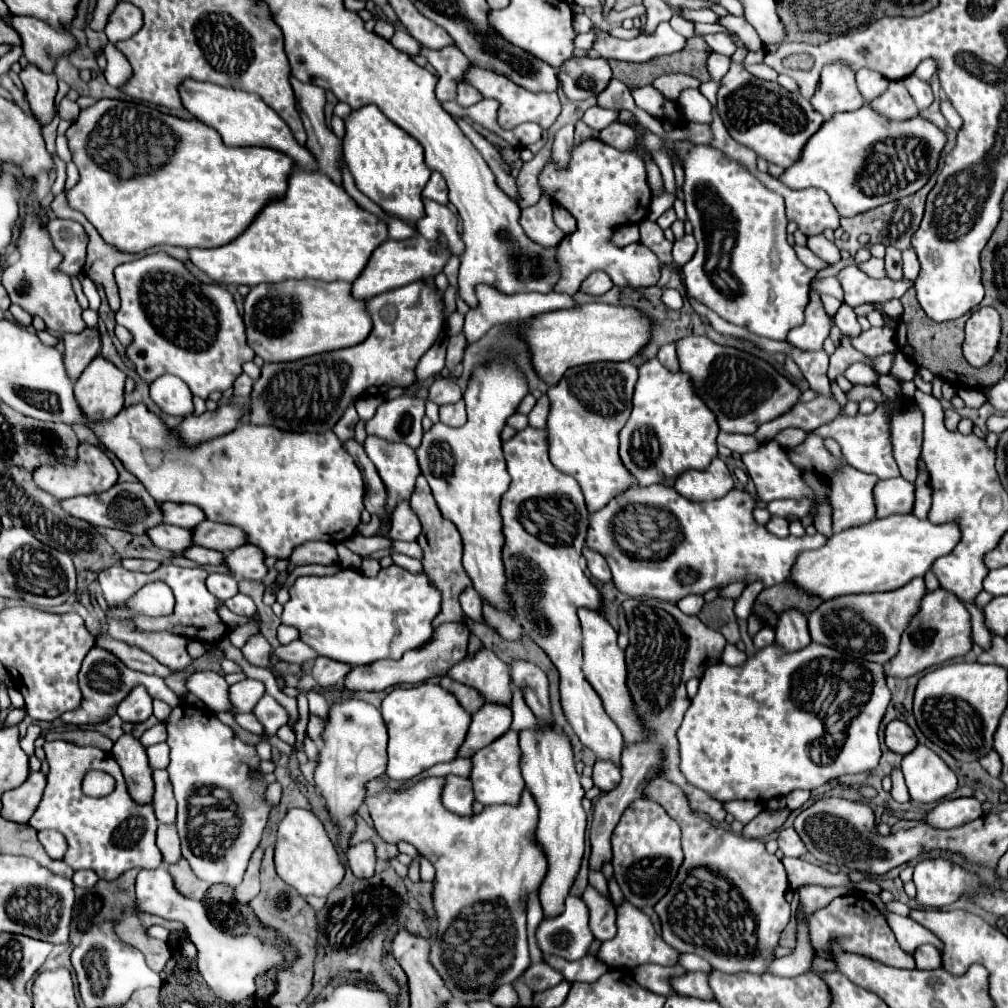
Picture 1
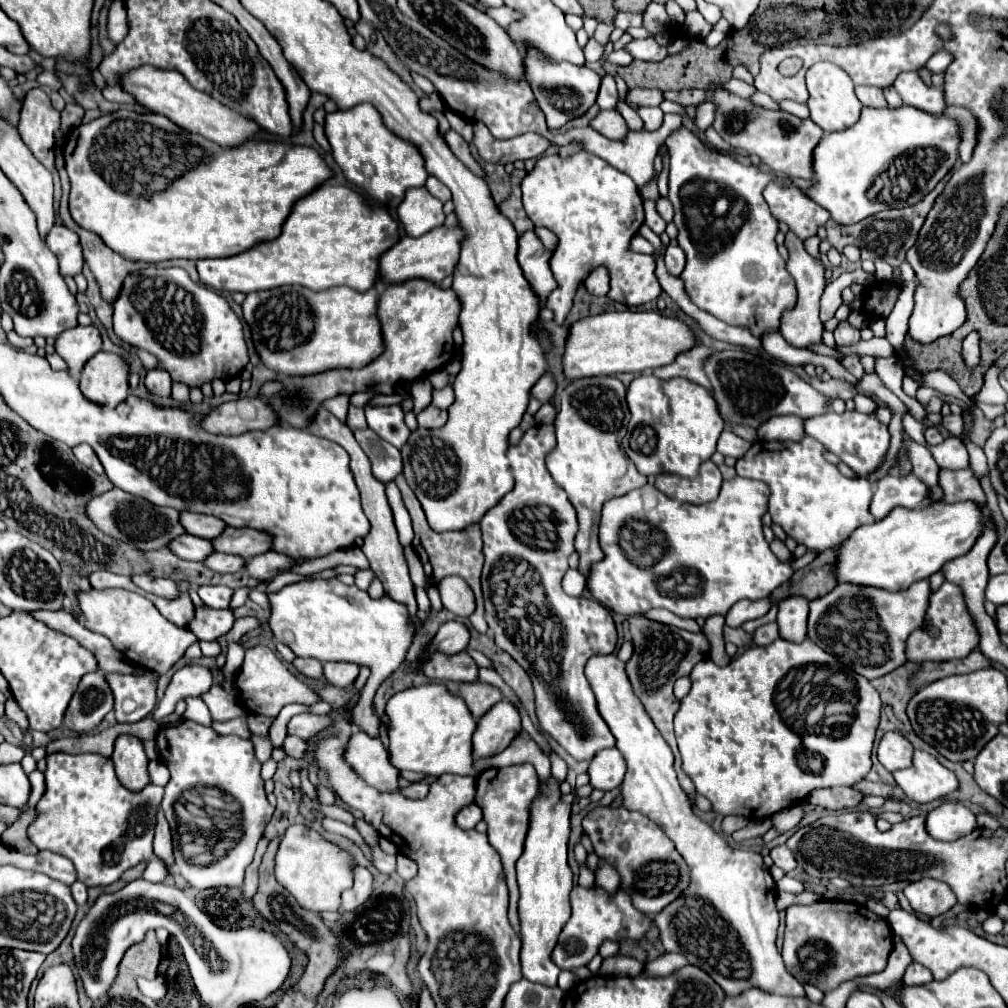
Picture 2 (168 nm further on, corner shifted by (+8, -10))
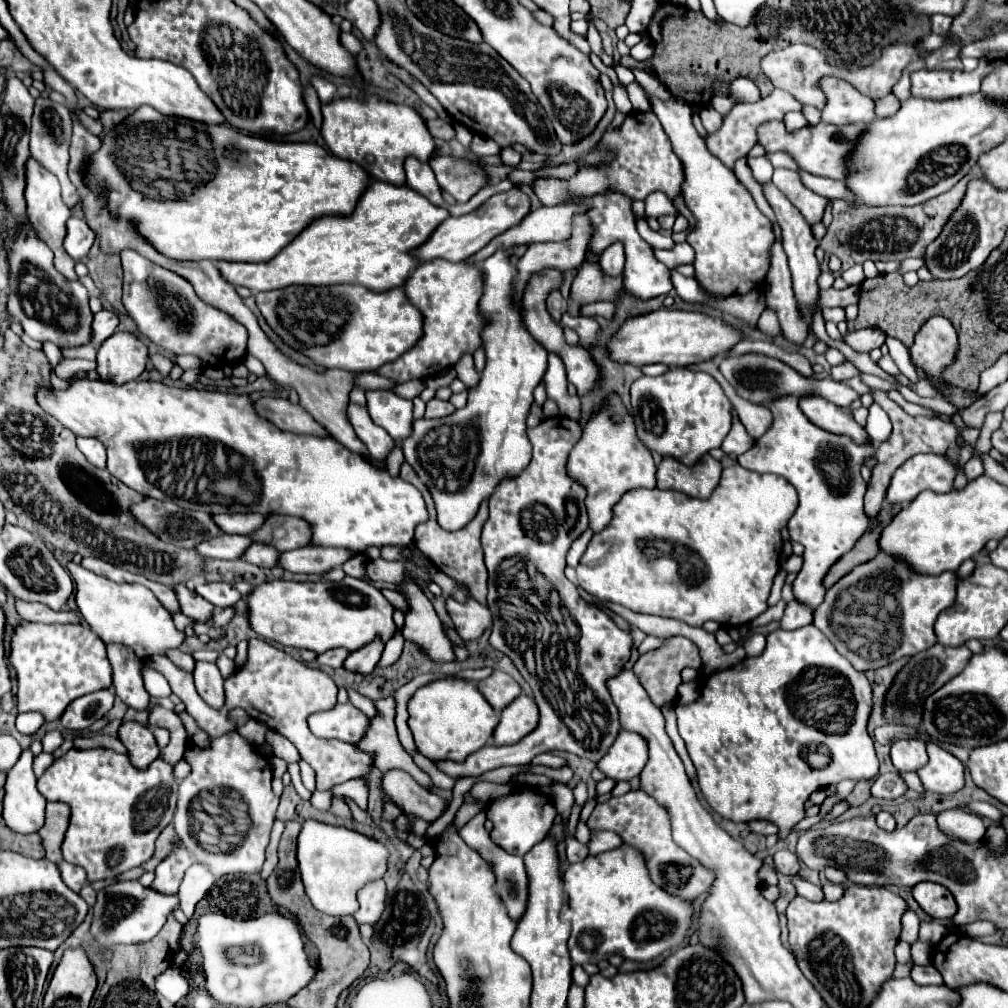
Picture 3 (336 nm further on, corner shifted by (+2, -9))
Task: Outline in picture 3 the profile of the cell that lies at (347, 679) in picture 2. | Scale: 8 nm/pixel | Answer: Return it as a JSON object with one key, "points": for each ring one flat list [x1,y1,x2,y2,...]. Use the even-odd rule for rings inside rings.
{"points":[[374,640,374,644,368,644,368,646,360,648,358,652,352,652,352,654,346,658,344,668,350,670,350,672,370,674,370,672,374,670,374,666,378,664,382,650,384,650,382,642,380,642,380,640]]}

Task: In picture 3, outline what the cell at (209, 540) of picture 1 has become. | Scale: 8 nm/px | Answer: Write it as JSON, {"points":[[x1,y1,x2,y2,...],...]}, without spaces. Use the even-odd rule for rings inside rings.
{"points":[[268,516,264,524,250,534,252,542,270,544,274,548,280,548,280,552,302,548,310,542,310,526,292,516]]}

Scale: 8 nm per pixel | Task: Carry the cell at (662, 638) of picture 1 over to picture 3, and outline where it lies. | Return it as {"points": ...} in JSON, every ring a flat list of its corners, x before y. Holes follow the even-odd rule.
{"points":[[672,636,672,638,666,638,662,640,662,646,656,648,656,650,650,650,646,654,642,654,636,664,634,664,634,672,640,680,640,684,644,686,644,690,648,692,650,700,654,702,654,706,662,708,664,704,670,704,670,702,676,702,678,700,678,686,680,686,680,672,686,668,686,666,692,666,696,670,702,668,702,658,700,658,700,652,698,652,698,646,684,638,684,636]]}

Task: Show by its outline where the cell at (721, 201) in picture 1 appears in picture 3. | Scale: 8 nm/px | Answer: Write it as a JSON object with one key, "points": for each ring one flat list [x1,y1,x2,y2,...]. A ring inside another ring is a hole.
{"points":[[650,98,652,110,658,116,666,136,672,142,674,154,682,160,684,182,682,196,686,208,694,216,694,226,686,236,686,242,694,248,694,278,712,296,744,296,758,290,766,280,770,268,770,248,774,246,772,222,758,210,748,188,736,178,736,174,722,164,716,156,710,156,704,138,692,124,692,108,678,98,666,102]]}

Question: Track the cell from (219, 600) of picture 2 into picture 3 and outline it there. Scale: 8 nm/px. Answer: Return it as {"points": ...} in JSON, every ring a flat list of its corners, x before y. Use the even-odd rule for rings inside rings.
{"points":[[210,582,210,584,198,584,196,592,200,596,204,596,208,602,212,602,214,606,226,608,226,606,234,606,240,600,240,592,236,590,236,586,226,584,226,582]]}

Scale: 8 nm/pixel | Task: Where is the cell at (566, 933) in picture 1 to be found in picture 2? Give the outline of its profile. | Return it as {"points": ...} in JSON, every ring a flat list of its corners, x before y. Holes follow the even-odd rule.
{"points":[[574,885,572,893,570,893,570,903,572,903,572,917,566,923,566,927,562,929,560,941,556,943,556,949,552,953,554,963,560,969,574,971,576,967,588,965,604,941,616,941,616,943,620,943,624,939,640,941,652,927,652,919,632,905,632,899,628,897,628,893,622,887,618,887,618,891,614,895,610,895,598,885,594,885,592,889]]}

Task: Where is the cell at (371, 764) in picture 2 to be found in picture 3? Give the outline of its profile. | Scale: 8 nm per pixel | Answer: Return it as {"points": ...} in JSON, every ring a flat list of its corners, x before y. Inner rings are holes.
{"points":[[402,770,382,772,382,788,402,812,418,814,424,820,440,818,446,808,440,796,422,788,408,772]]}

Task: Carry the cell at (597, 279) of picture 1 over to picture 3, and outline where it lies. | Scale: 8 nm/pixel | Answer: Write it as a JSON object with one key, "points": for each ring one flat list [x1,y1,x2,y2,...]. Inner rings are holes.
{"points":[[612,244,608,246,602,256,600,256,600,268,604,270,604,274,618,278,624,272,624,248,622,244]]}

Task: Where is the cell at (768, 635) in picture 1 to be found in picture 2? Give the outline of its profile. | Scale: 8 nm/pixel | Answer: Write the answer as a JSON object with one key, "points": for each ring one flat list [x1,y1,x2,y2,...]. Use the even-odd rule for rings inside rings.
{"points":[[776,621,766,623,754,631,754,645,768,645,776,639,778,639,778,623]]}

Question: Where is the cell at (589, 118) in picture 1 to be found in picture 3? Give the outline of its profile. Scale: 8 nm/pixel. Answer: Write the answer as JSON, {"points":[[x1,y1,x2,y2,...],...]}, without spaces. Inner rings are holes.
{"points":[[614,86,613,92,615,95,613,95,613,100,615,102,616,108,618,112,621,112,625,115,630,114,632,112,632,104,630,103,630,100,628,98,628,94,626,91,626,87,621,86]]}

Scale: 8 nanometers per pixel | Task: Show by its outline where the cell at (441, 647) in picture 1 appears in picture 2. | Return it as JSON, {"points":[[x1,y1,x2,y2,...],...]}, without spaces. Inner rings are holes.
{"points":[[446,621,440,631,434,635,434,641,432,641,432,649,440,649,448,655,452,653,460,653,466,649,468,645,468,639,470,639,470,633,468,633,468,627,460,621]]}

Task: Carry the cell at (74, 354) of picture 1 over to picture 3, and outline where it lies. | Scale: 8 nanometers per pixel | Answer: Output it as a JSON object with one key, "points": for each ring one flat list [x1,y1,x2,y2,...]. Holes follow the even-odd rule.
{"points":[[100,310,98,314,94,314,94,320,92,320,92,344,100,346,106,338,110,338,116,332,116,326,118,326,118,314,116,312]]}

